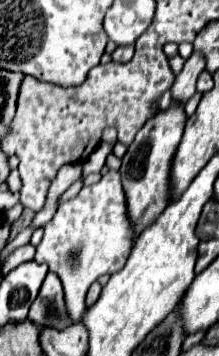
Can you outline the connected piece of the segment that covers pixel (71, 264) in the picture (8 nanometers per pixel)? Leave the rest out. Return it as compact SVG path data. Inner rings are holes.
M109 170L97 184L83 186L81 192L61 202L53 220L45 224L45 234L41 244L37 246L35 260L45 262L51 272L55 272L65 288L67 312L73 320L81 320L85 312L85 294L89 286L107 272L117 272L123 268L135 234L129 214L127 214L127 198L121 188L121 174Z

